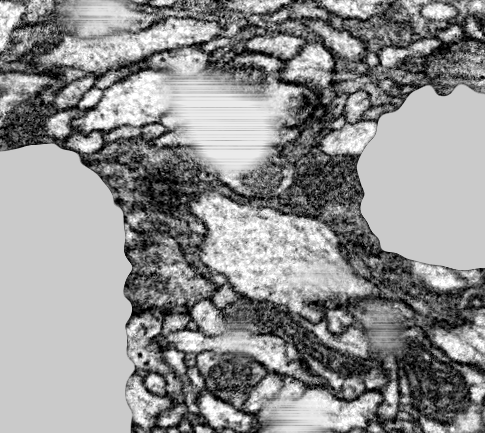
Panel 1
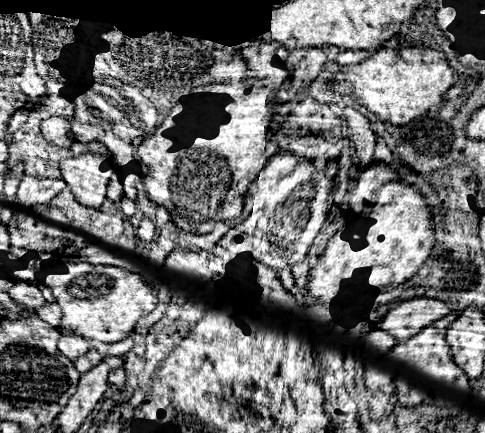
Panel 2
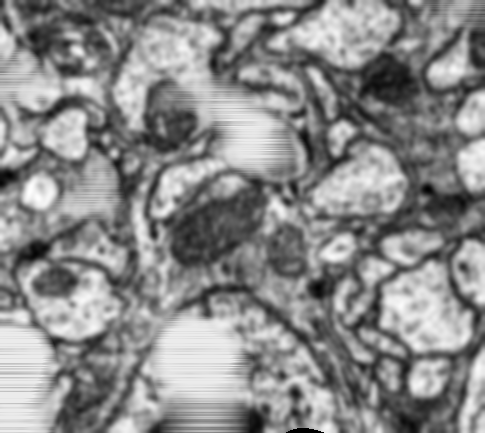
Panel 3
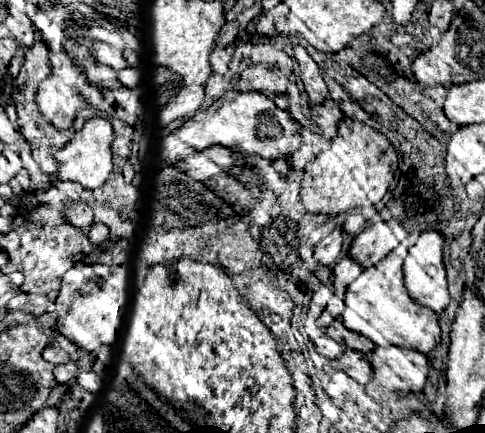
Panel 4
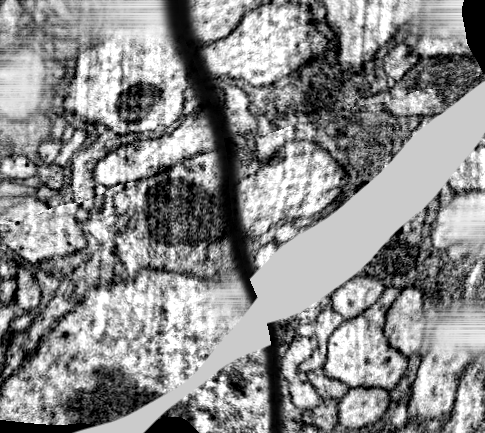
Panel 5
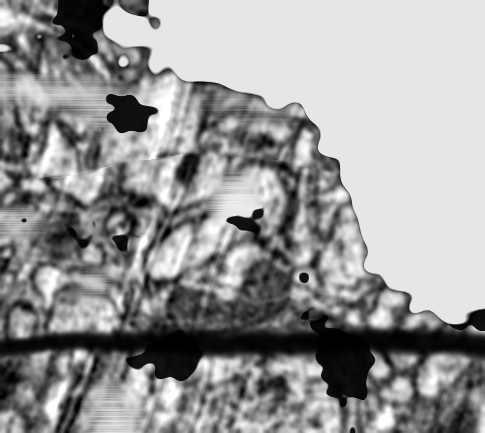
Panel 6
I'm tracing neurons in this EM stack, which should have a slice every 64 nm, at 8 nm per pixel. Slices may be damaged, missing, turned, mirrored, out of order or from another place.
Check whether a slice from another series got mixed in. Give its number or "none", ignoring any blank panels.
1

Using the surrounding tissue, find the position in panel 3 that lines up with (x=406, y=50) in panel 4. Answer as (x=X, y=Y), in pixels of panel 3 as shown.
(x=420, y=62)

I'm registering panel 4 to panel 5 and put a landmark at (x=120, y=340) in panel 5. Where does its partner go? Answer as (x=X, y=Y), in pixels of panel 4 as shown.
(x=141, y=353)

